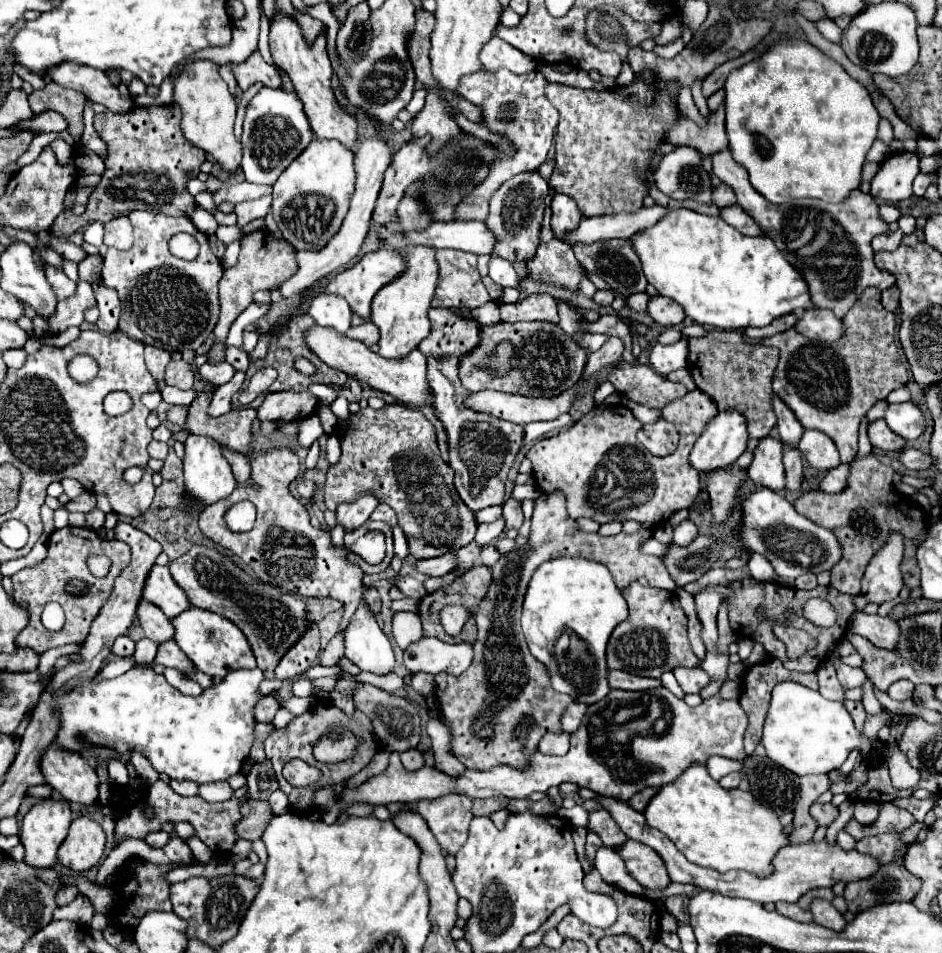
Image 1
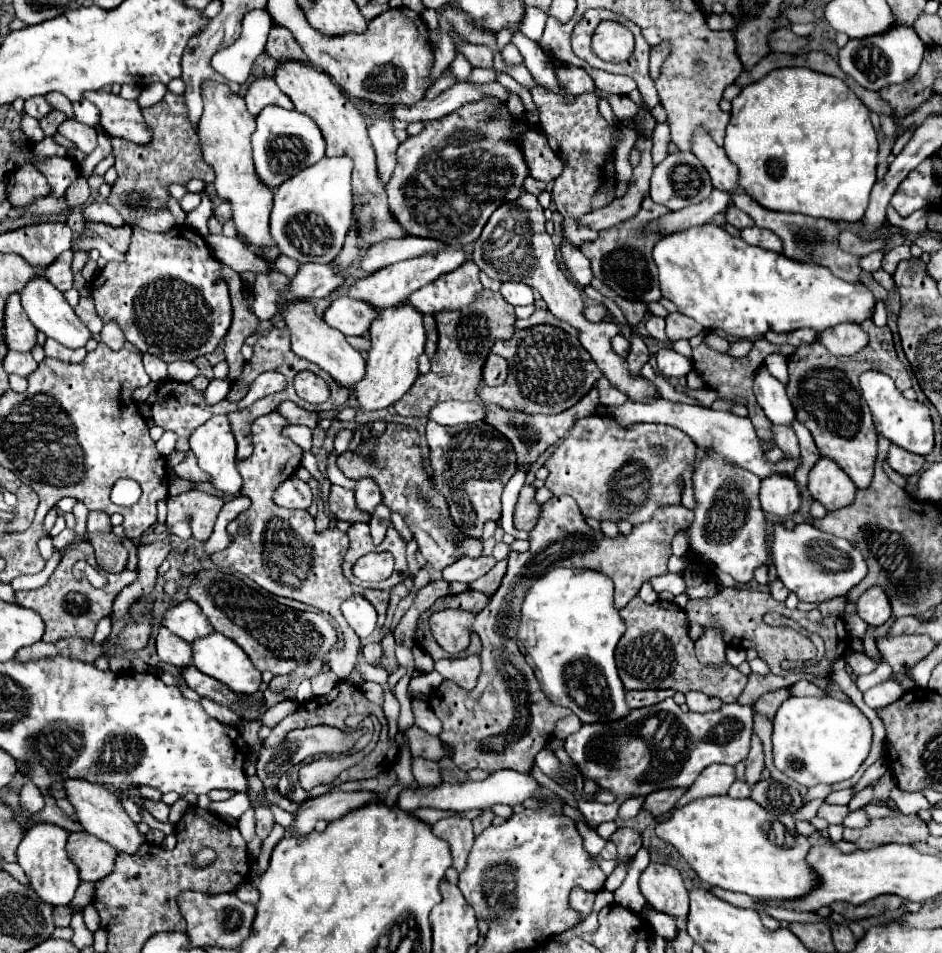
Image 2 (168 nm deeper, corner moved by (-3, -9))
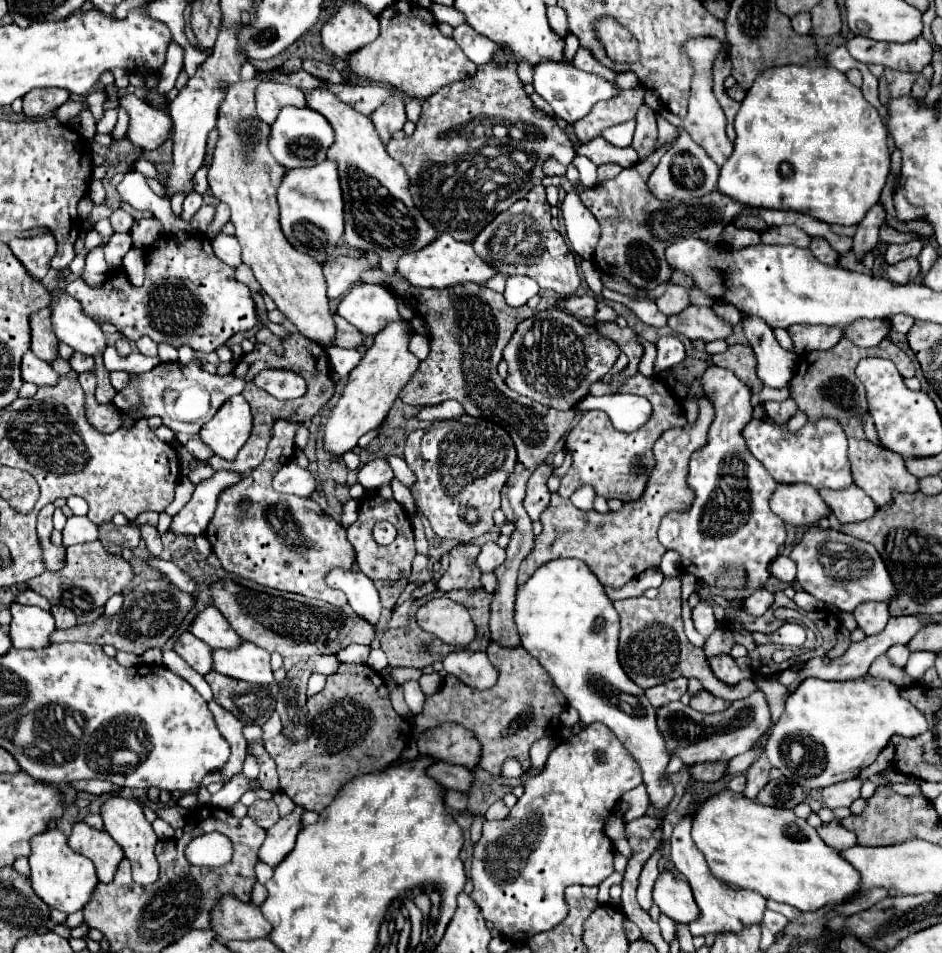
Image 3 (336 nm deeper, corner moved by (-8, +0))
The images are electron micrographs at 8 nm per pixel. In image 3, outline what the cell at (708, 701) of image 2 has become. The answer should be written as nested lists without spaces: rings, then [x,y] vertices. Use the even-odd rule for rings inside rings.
[[[703,690],[703,692],[699,692],[695,698],[691,698],[689,706],[691,706],[693,710],[697,710],[697,712],[703,712],[703,714],[715,714],[715,712],[727,710],[727,708],[731,706],[731,702],[727,702],[727,700],[723,700],[723,698],[717,698],[717,696],[713,696],[711,692]]]

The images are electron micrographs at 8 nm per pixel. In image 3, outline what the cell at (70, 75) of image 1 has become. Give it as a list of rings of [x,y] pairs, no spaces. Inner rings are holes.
[[[133,94],[123,96],[121,106],[129,112],[127,138],[135,146],[143,150],[155,150],[171,138],[173,122],[167,112],[145,104]]]

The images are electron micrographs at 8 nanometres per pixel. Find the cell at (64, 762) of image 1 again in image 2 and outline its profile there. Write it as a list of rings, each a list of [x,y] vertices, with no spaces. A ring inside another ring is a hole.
[[[64,779],[64,789],[66,789],[68,801],[74,805],[80,825],[90,835],[96,835],[98,839],[110,843],[116,851],[124,851],[124,853],[134,853],[138,849],[138,845],[142,845],[146,841],[144,835],[138,833],[136,823],[124,813],[120,801],[106,787],[102,787],[98,783],[90,783],[86,779]]]

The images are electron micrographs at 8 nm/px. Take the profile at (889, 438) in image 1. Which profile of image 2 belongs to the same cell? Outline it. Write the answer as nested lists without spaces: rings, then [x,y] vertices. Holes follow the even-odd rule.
[[[890,445],[890,451],[888,451],[888,457],[886,457],[886,463],[898,471],[900,475],[908,477],[908,475],[916,475],[922,471],[922,465],[924,465],[924,457],[922,455],[914,455],[910,451],[904,451],[896,445]]]

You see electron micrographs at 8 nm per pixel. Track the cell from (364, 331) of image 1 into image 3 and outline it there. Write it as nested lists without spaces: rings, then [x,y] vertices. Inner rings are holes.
[[[334,314],[334,322],[336,325],[335,344],[342,348],[359,348],[363,344],[363,336],[359,334],[359,330],[355,330],[355,326],[347,324],[345,320],[338,314]]]

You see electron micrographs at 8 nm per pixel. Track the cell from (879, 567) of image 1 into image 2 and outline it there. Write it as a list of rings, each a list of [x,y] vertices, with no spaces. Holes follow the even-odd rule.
[[[872,585],[864,595],[858,599],[858,615],[868,623],[868,625],[882,625],[890,619],[892,615],[892,605],[886,595],[886,591],[880,585]]]

